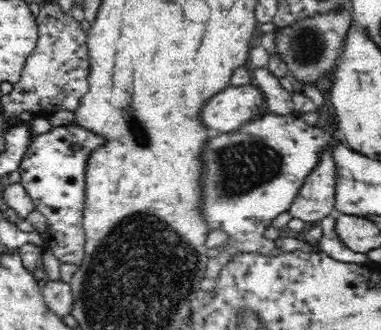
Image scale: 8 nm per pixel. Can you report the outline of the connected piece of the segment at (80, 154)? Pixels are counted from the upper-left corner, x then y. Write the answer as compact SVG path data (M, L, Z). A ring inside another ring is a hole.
M75 123L68 126L54 127L46 134L34 136L20 164L20 177L22 186L32 197L35 208L41 212L48 223L48 231L44 246L53 252L57 263L82 264L85 255L86 234L83 227L83 208L86 198L86 172L88 172L88 160L93 152L107 143L108 139L88 131L88 129Z

